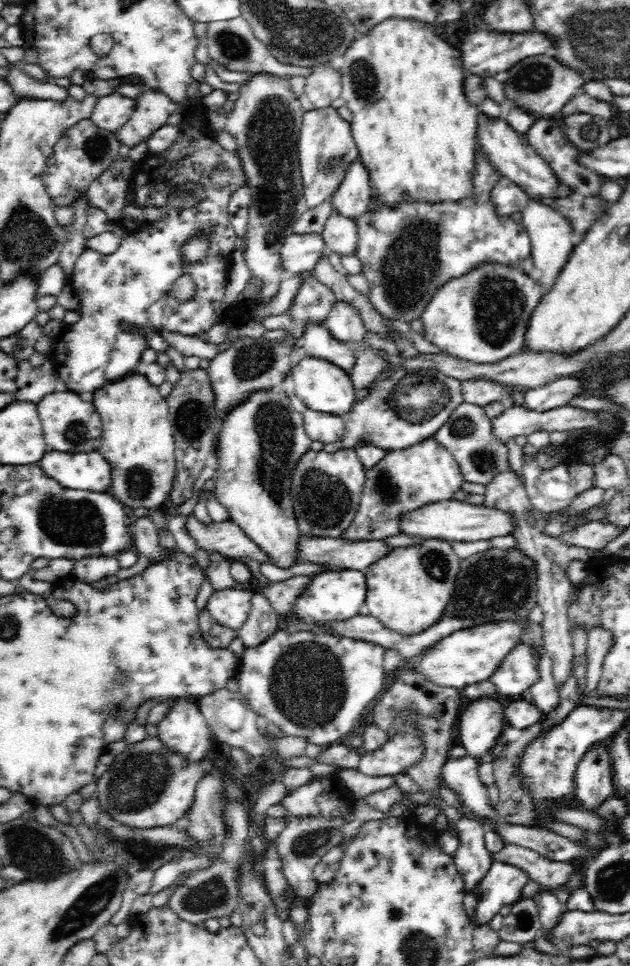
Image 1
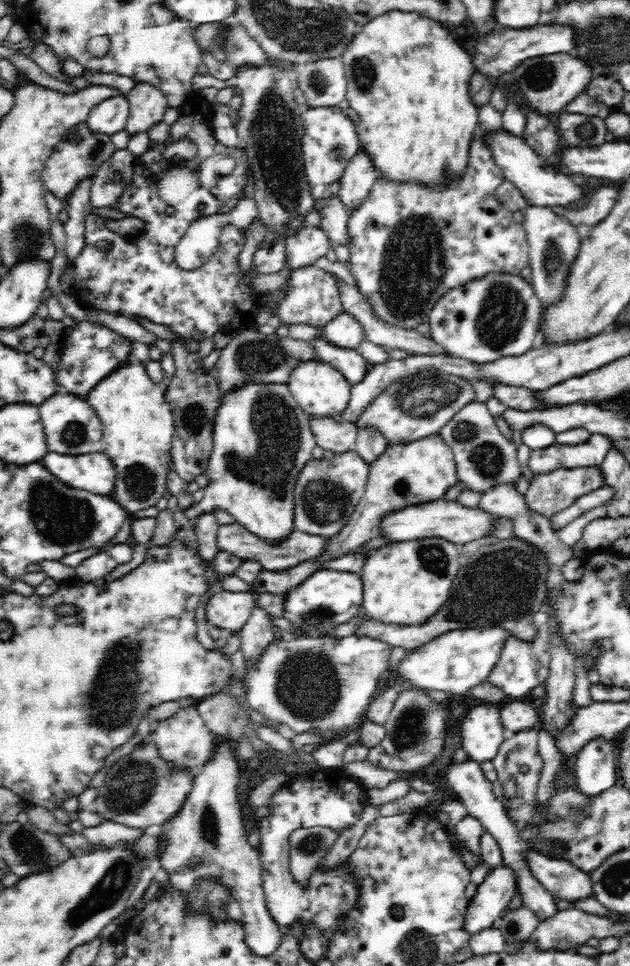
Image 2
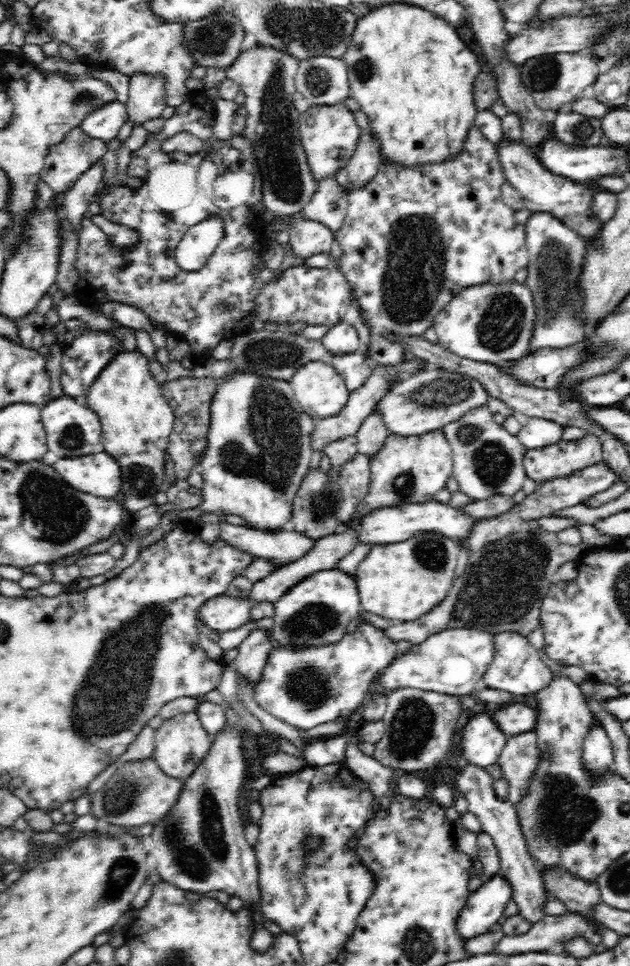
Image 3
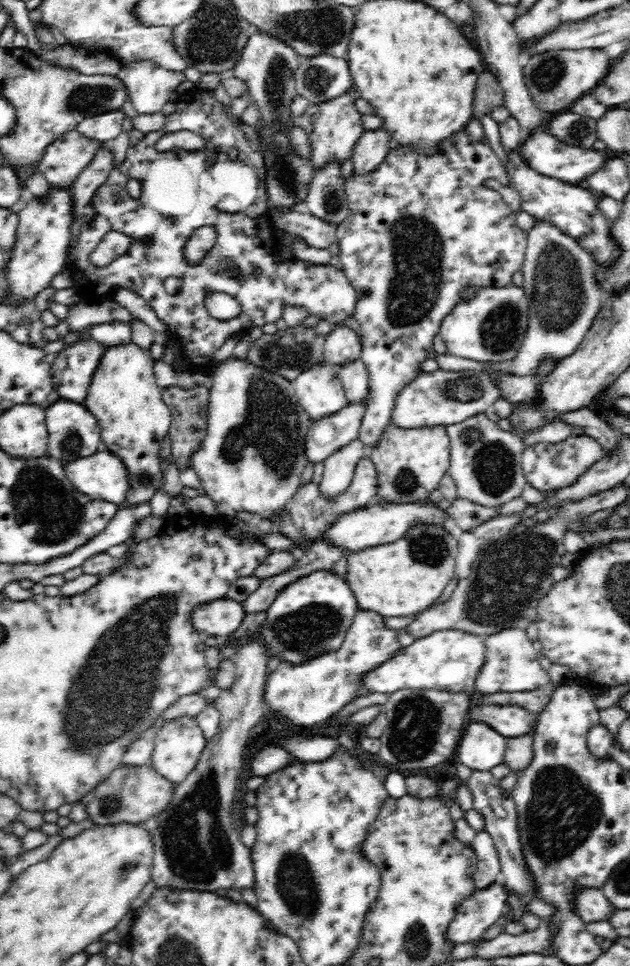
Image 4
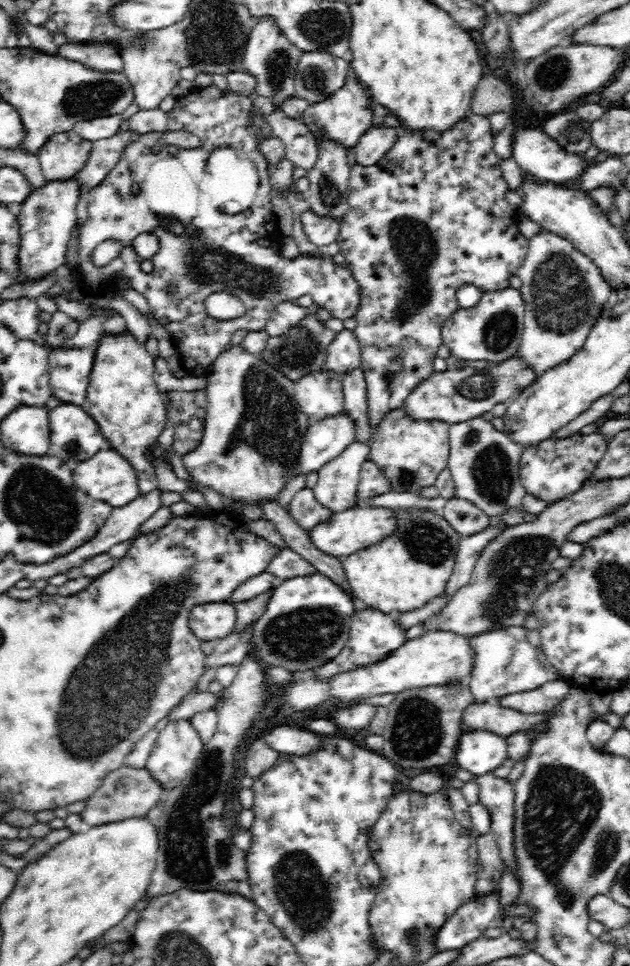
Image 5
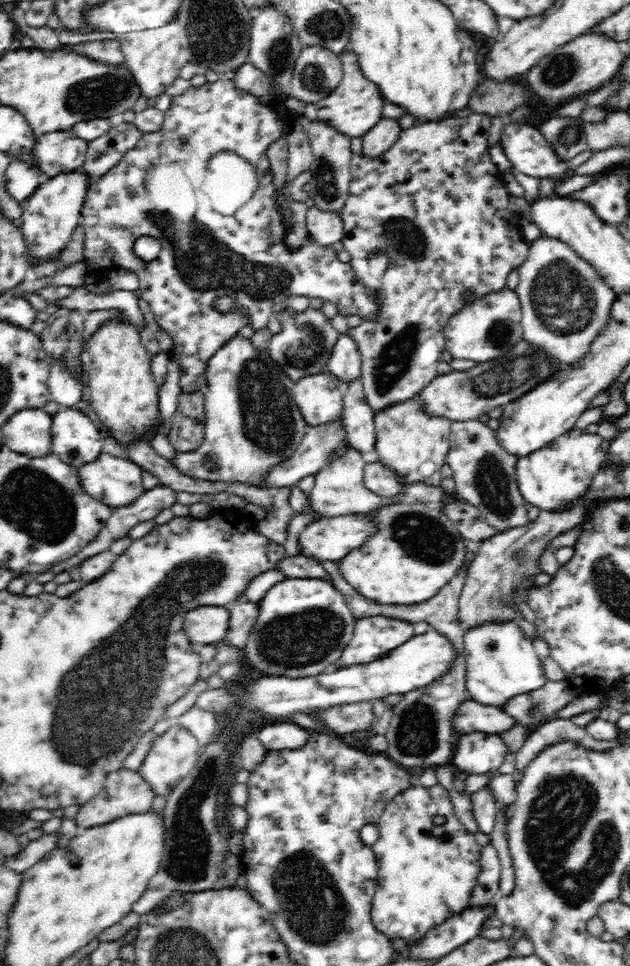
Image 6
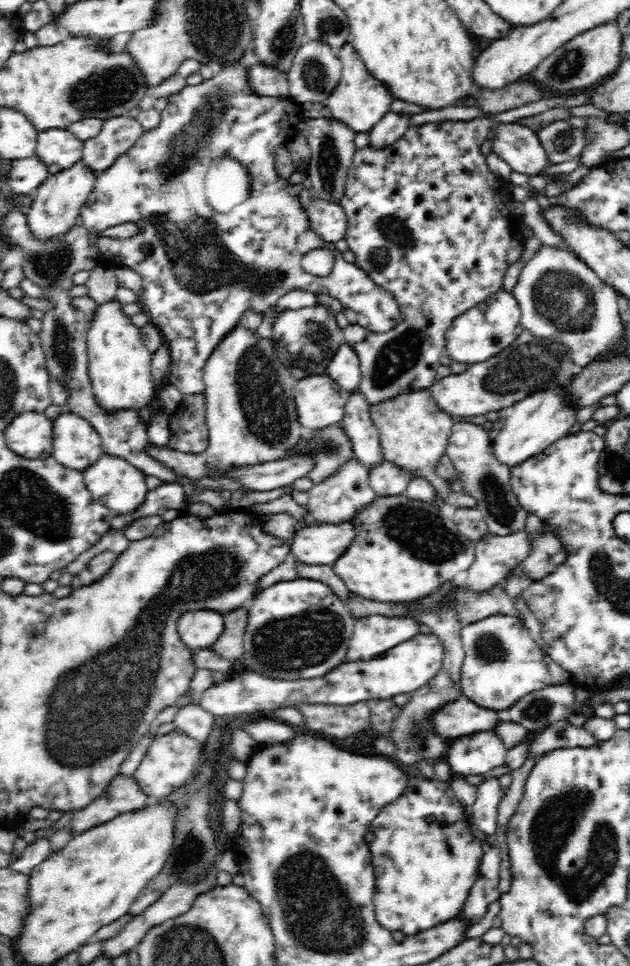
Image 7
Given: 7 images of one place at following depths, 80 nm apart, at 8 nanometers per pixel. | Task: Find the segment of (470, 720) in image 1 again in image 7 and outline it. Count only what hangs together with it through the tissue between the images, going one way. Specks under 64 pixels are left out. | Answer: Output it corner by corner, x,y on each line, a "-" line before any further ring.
494,731
476,732
452,740
446,753
451,772
483,775
505,764
508,749

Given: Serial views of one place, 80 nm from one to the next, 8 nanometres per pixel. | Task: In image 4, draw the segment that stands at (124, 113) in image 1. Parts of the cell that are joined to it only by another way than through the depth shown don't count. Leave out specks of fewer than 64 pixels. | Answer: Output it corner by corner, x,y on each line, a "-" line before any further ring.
116,108
116,110
96,114
92,118
82,120
76,130
90,139
106,143
120,136
124,120
126,120
126,114
121,109

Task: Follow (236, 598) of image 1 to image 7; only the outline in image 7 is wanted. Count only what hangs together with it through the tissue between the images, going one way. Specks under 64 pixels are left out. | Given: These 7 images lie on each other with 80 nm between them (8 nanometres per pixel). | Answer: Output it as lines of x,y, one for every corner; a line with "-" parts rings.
191,610
178,620
180,639
193,651
210,648
224,632
224,613
218,610

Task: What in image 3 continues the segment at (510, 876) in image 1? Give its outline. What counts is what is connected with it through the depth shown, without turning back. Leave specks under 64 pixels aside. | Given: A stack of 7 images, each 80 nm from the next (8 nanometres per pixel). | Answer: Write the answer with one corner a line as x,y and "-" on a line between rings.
500,872
491,876
478,887
476,892
469,894
468,902
462,909
460,918
458,918
458,933
462,933
467,939
484,934
490,930
492,924
497,923
504,916
506,904
513,900
512,885
510,881

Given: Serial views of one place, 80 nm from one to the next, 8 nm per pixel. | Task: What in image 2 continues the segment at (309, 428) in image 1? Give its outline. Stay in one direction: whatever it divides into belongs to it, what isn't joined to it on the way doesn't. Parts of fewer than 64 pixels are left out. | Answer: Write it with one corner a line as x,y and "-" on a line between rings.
309,415
309,428
320,447
333,453
355,448
357,429
352,421
338,417
316,417

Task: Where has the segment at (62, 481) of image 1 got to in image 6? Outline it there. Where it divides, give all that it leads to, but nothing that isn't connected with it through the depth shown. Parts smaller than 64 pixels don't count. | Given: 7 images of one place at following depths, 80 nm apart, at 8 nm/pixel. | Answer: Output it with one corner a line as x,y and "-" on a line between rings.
101,452
98,458
77,467
77,478
92,498
102,500
112,509
132,504
139,494
145,490
142,486
142,468
130,459
124,459
106,452

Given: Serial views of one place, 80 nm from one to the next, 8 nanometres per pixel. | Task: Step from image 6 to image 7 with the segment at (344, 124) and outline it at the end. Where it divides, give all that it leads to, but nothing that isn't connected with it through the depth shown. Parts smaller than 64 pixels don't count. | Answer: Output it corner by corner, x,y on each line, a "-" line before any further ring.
350,44
335,50
336,57
341,61
341,82
332,94
322,102
301,103
303,108
302,116
307,119
330,119
346,129
350,129
355,134
367,133
372,129
388,112
394,101
390,93
386,91
386,86
372,79
366,73
366,66
360,61
358,54

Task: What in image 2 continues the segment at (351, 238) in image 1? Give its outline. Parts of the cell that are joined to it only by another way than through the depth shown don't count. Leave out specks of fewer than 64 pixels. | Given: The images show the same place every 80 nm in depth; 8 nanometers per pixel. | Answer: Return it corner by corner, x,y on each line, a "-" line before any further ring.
338,196
320,200
314,204
313,208
320,208
322,212
321,229
326,233
329,244
336,246
346,246
350,244
350,229
348,226
349,212
337,199

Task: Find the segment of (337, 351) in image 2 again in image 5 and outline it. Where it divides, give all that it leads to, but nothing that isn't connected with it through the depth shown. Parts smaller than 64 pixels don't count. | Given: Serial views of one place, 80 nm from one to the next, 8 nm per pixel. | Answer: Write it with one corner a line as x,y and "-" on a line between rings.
362,367
342,373
341,381
344,393
344,411
352,415
356,421
356,439
370,442
369,428
367,428
367,384

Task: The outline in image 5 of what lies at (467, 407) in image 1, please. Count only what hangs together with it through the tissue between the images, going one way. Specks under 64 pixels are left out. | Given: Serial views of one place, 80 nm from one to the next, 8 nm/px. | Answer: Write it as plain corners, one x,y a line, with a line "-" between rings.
482,417
451,424
447,469
455,482
455,496
473,502
491,517
515,509
523,513
524,523
535,521
537,516
523,509
527,492
520,476
520,460
524,449
524,445
514,441
506,430
496,430

